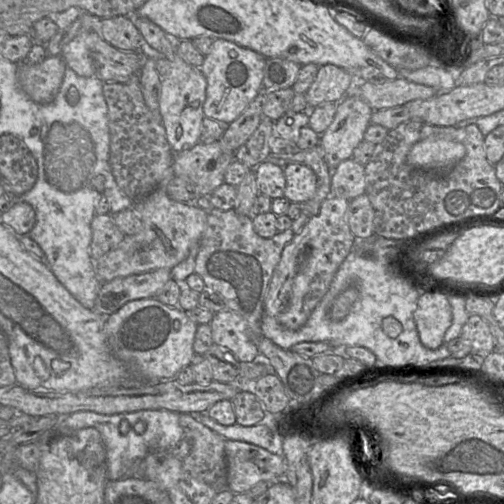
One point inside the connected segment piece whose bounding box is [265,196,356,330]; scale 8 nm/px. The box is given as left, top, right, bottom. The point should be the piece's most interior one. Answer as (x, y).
(308, 264)

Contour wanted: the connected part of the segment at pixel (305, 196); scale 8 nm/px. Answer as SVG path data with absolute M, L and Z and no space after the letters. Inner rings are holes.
M290 163L283 167L286 180L284 198L290 203L306 203L316 193L317 176L314 171L300 163Z

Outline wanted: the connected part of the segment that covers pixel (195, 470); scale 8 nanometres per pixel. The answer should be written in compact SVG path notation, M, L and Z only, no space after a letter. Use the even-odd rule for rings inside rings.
M180 413L179 423L184 438L191 443L191 450L182 461L185 470L217 492L227 489L225 439L190 414Z

